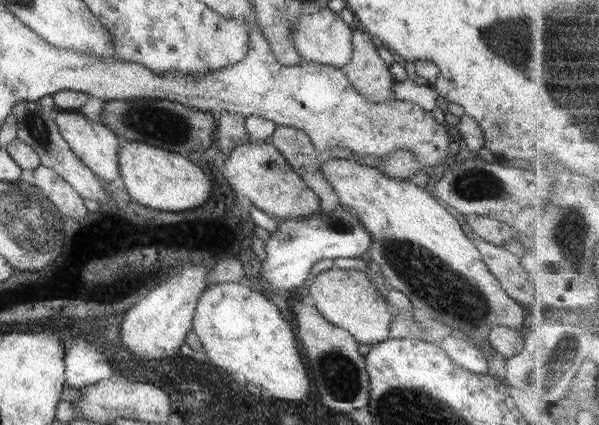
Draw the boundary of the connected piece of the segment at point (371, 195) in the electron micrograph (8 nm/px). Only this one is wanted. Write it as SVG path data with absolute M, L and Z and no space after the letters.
M329 159L319 163L319 167L339 196L340 204L354 211L364 228L371 234L372 246L366 255L367 261L380 267L381 276L412 301L416 313L424 311L430 315L430 319L442 321L451 328L456 327L464 333L465 338L475 342L482 350L489 351L492 351L492 347L488 334L492 328L506 326L516 330L527 324L527 308L504 292L501 284L482 260L480 251L464 234L460 223L424 188L409 180L392 179L378 168L363 166L348 159Z

